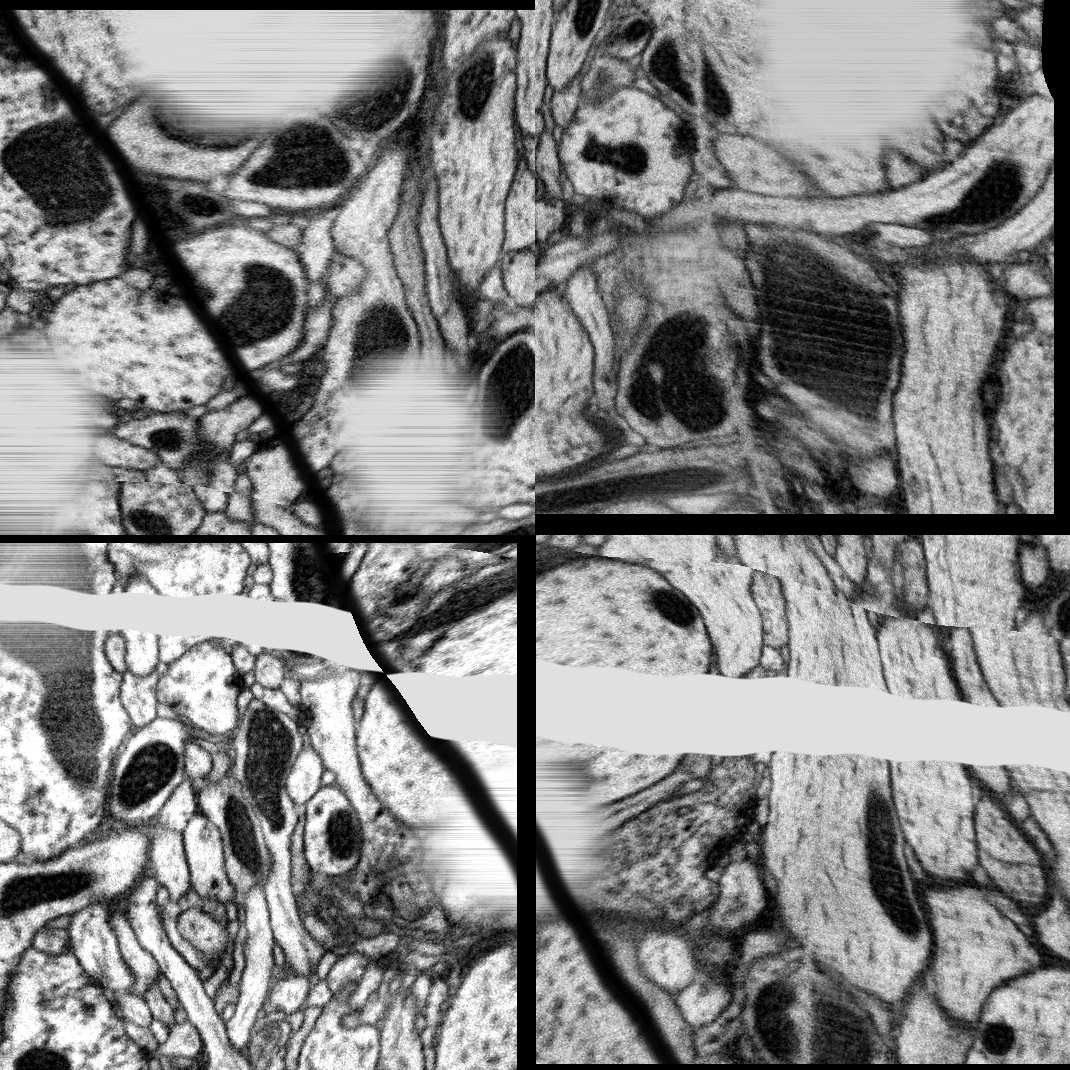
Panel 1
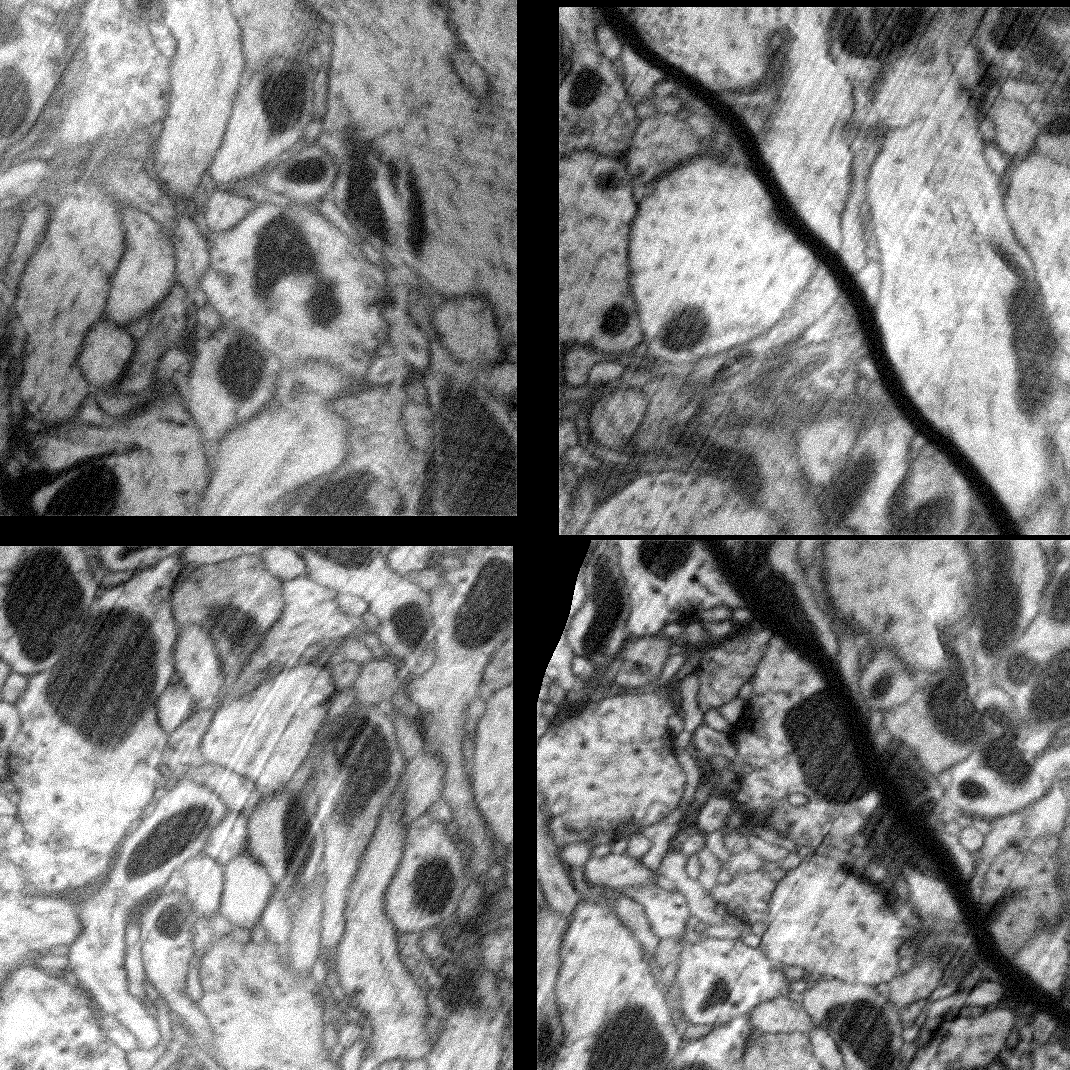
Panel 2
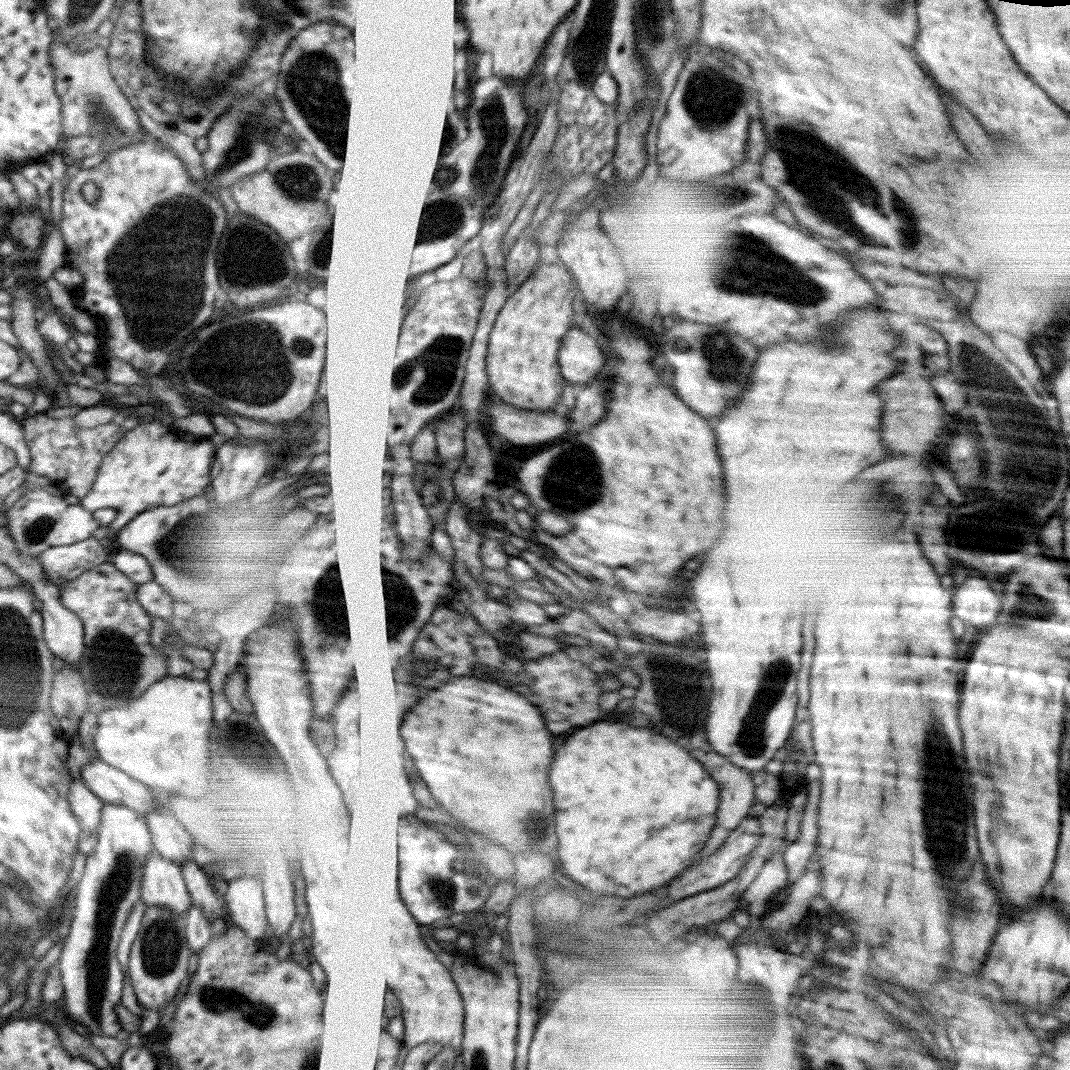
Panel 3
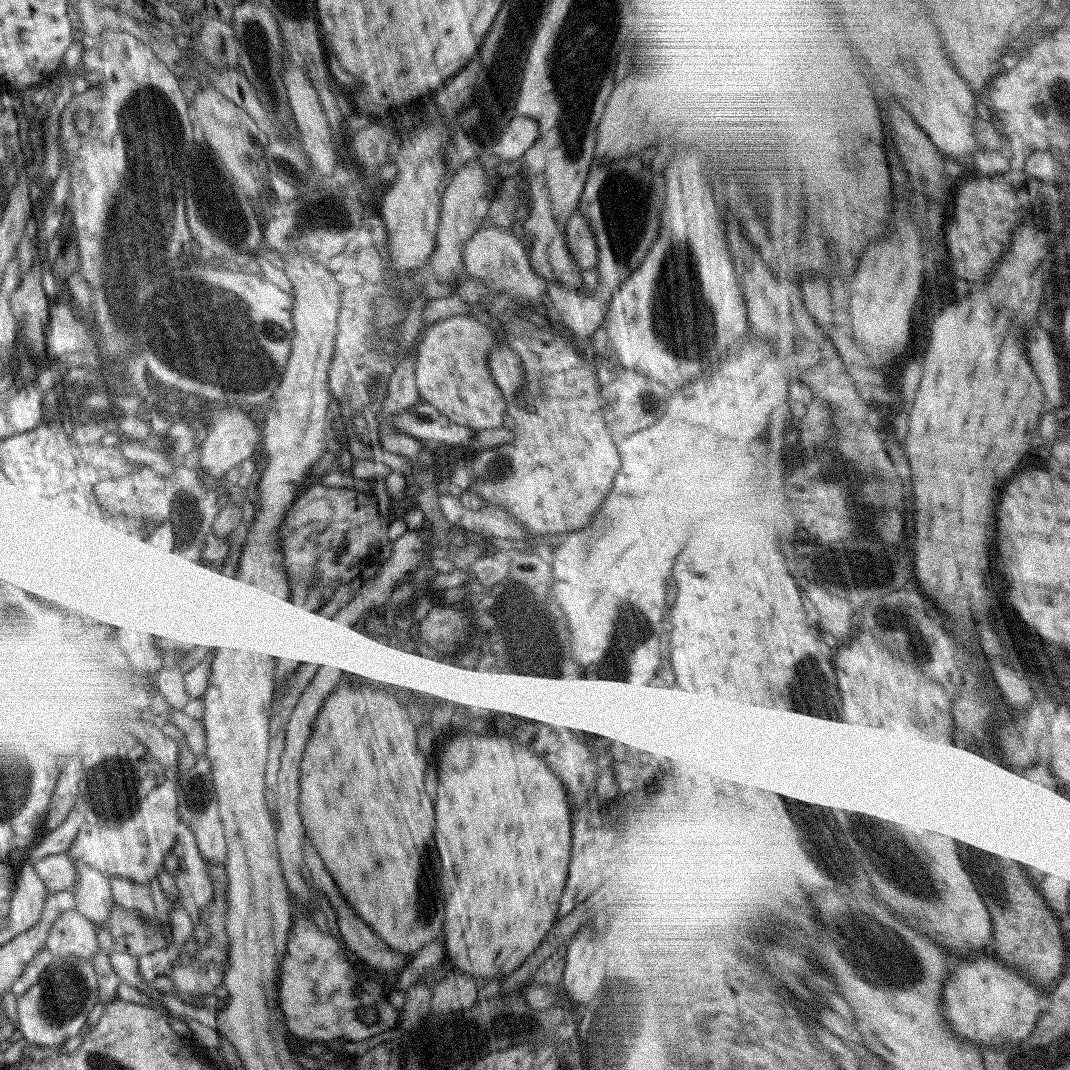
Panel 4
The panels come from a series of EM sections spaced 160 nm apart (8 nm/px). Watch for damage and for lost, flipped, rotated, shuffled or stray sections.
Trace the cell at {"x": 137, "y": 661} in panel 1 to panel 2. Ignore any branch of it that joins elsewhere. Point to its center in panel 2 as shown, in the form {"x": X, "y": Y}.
{"x": 194, "y": 654}

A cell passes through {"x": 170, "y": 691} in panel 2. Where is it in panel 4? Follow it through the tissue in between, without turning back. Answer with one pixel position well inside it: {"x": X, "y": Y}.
{"x": 65, "y": 796}

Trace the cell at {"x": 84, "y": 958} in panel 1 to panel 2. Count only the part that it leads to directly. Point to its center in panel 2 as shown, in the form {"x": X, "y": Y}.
{"x": 173, "y": 832}

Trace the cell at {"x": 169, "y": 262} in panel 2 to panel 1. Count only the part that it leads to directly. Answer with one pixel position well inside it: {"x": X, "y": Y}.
{"x": 526, "y": 211}

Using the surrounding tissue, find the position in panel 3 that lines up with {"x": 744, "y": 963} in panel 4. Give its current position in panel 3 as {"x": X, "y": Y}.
{"x": 873, "y": 971}

